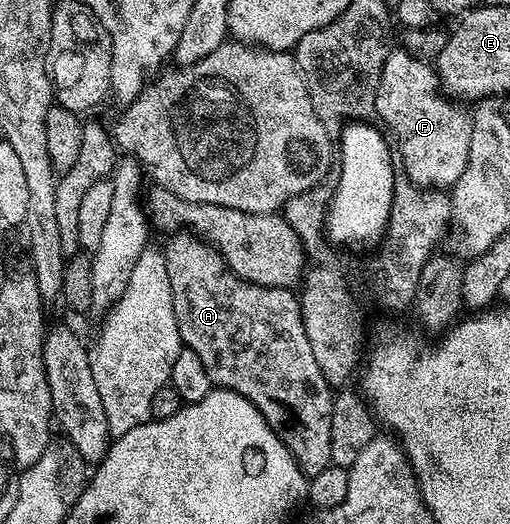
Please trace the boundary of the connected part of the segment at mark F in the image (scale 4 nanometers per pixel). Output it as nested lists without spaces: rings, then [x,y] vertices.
[[[402,50],[388,52],[373,110],[383,119],[393,140],[395,135],[394,143],[401,154],[401,162],[405,162],[403,172],[418,188],[450,190],[461,174],[465,174],[472,113],[463,108],[466,107],[462,103],[444,93],[438,71],[428,61],[413,58],[413,54]]]

